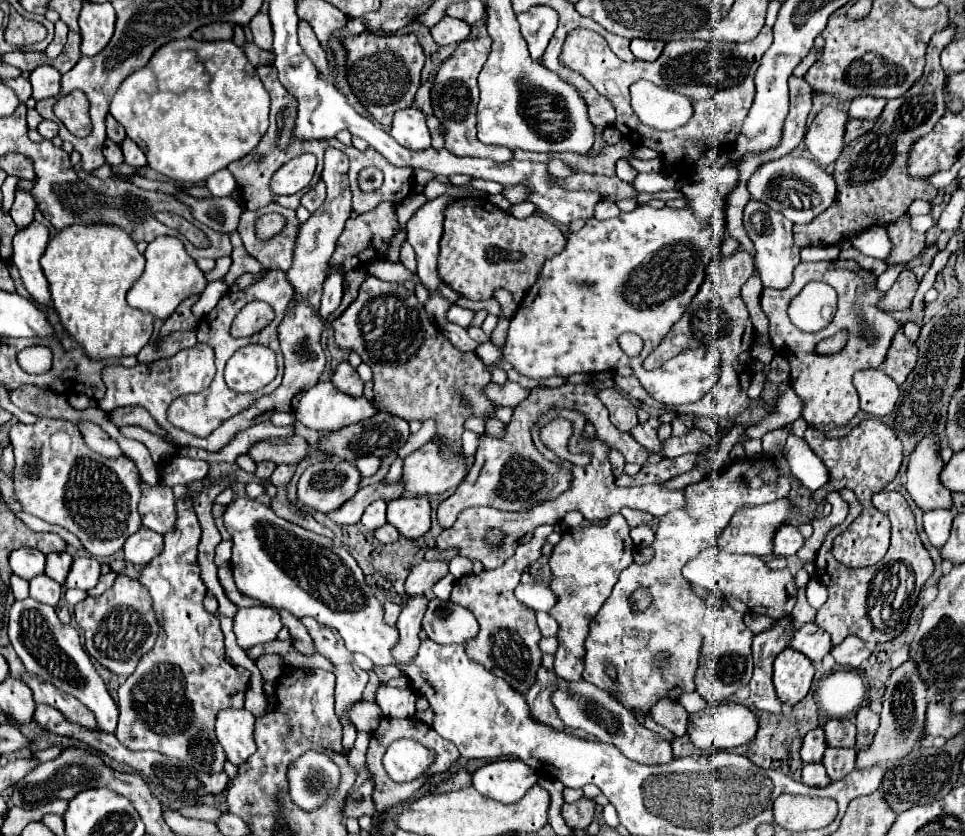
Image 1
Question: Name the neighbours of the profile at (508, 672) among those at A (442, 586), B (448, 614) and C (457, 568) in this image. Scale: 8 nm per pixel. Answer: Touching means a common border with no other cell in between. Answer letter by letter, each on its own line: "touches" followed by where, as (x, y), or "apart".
A: touches (451, 589)
B: touches (473, 614)
C: touches (463, 576)

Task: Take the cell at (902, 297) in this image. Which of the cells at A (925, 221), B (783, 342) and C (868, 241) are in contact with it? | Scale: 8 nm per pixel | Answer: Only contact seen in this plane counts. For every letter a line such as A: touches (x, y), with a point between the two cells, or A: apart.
A: apart
B: touches (882, 308)
C: apart

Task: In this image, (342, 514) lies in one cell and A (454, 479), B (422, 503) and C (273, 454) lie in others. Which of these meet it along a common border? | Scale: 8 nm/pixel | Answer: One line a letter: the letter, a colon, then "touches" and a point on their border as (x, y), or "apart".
A: touches (403, 487)
B: touches (396, 498)
C: apart

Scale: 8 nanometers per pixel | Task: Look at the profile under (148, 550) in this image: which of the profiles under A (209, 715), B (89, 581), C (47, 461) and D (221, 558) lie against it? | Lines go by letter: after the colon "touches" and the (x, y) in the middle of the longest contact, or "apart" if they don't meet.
A: touches (159, 553)
B: apart
C: touches (130, 536)
D: apart

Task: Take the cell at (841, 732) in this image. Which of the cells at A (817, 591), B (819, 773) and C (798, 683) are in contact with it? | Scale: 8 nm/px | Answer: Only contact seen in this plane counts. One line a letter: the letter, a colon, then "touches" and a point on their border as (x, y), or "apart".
A: apart
B: apart
C: apart

